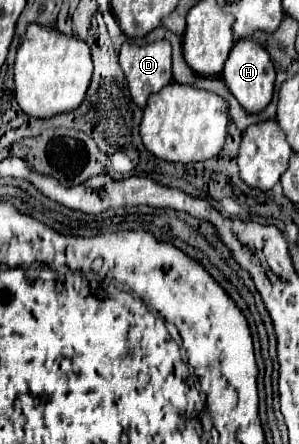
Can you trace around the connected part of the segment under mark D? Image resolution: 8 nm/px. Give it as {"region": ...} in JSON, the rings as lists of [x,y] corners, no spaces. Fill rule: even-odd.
{"region":[[[166,39],[148,45],[124,43],[118,59],[128,79],[130,95],[140,107],[146,105],[148,95],[158,93],[162,87],[172,83],[172,57]]]}

